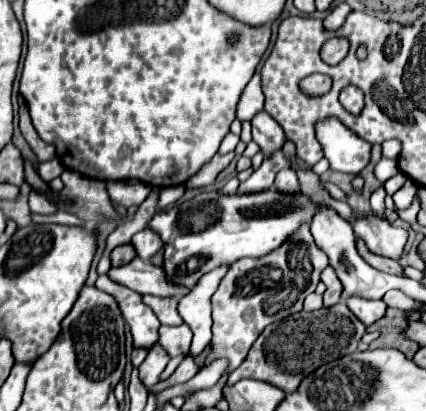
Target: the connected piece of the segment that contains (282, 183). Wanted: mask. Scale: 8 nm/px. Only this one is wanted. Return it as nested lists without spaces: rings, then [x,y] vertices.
[[[290,168],[281,170],[275,178],[276,190],[283,193],[297,193],[300,191],[297,174]]]

